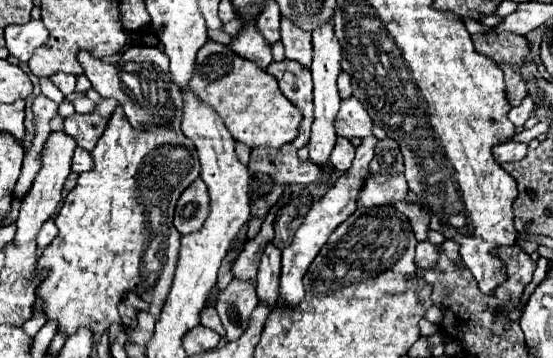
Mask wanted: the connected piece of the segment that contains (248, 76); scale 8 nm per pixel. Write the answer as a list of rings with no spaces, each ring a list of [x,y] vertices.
[[[208,40],[198,52],[196,66],[198,70],[190,80],[190,88],[198,98],[202,98],[202,102],[210,104],[220,114],[228,132],[238,142],[244,142],[250,148],[280,148],[298,136],[302,112],[280,92],[276,78],[266,70],[236,56],[228,46],[212,40]]]

